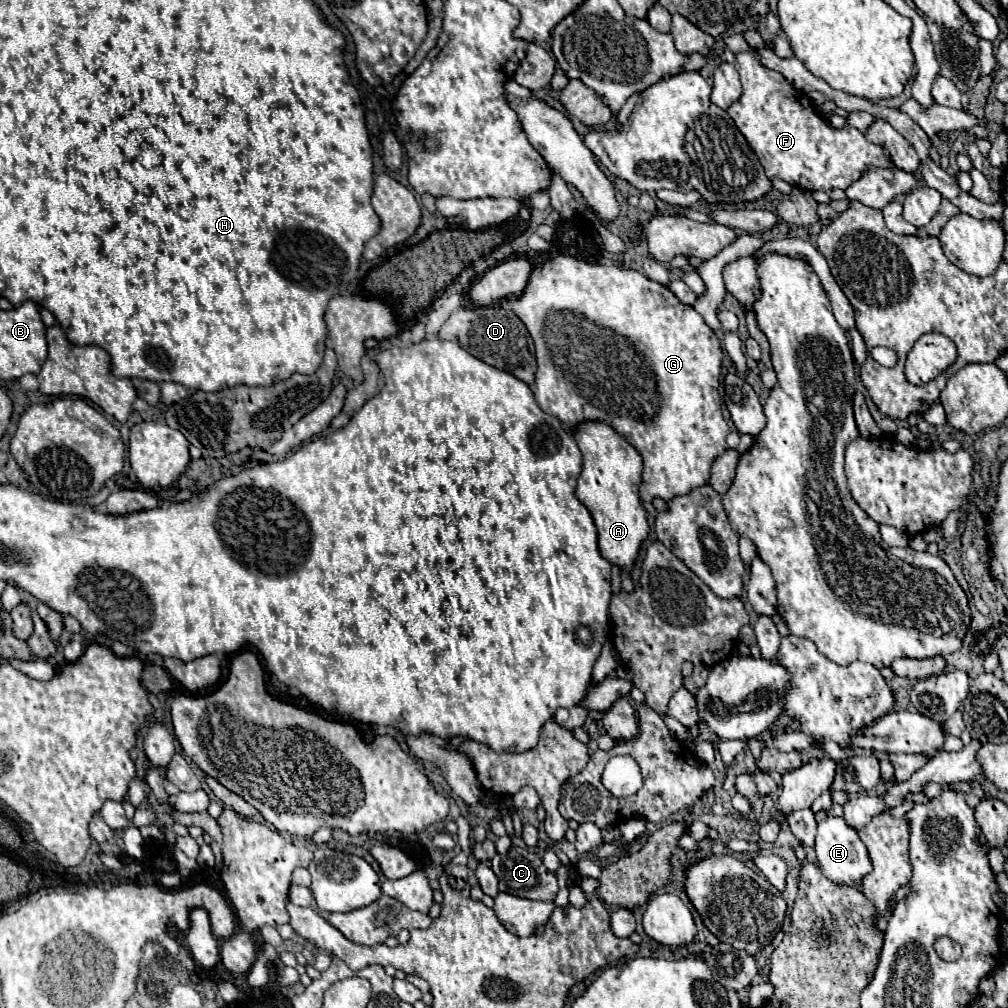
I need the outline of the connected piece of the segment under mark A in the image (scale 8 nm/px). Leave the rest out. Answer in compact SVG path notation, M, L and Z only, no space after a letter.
M582 421L574 427L574 439L582 451L584 463L576 485L576 497L590 511L598 529L598 547L610 563L630 569L642 541L648 537L646 511L638 497L642 477L642 457L616 429L602 421Z

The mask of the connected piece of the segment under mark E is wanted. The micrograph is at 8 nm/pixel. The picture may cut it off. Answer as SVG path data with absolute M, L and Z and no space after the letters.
M826 817L824 821L818 823L818 835L816 835L814 849L816 849L818 865L822 873L836 883L844 883L844 885L858 883L866 873L872 871L872 863L870 863L864 843L860 841L856 829L852 829L842 817Z

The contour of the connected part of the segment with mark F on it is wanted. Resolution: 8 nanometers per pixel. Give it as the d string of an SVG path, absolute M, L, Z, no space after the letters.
M756 51L736 53L734 67L740 73L744 93L728 107L728 115L746 137L768 177L778 177L806 191L830 193L832 189L848 189L852 181L858 181L870 169L894 169L884 145L868 141L862 131L848 123L842 129L832 127L782 73L764 67Z

